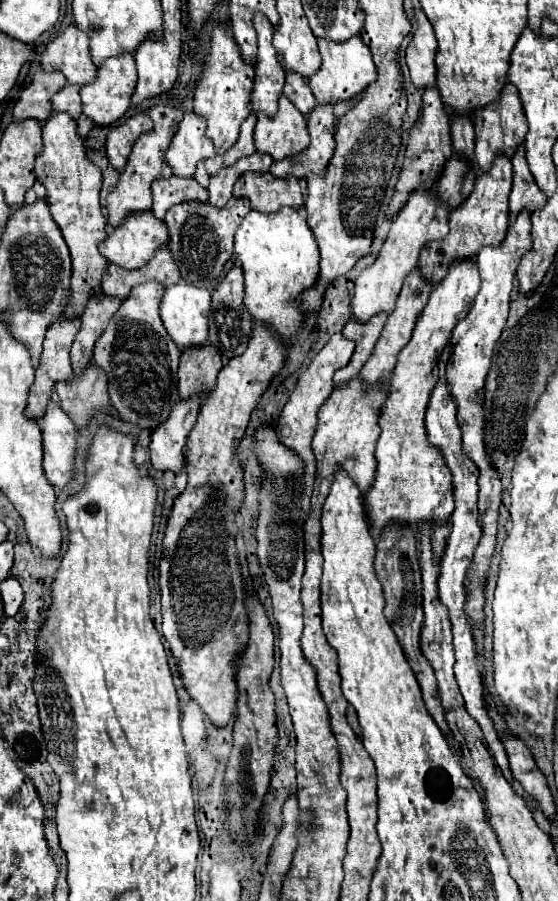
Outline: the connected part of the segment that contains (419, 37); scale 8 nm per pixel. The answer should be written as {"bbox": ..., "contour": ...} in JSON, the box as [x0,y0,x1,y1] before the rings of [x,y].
{"bbox":[407,11,437,89],"contour":[[[423,11],[415,13],[417,29],[407,45],[407,65],[411,71],[411,81],[417,89],[427,89],[435,85],[435,51],[437,41],[433,27]]]}

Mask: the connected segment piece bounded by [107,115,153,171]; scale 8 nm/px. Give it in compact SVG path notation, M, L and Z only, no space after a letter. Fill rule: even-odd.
M135 115L135 117L127 119L125 123L121 123L119 127L113 127L109 131L107 159L117 171L123 171L135 141L139 139L141 133L151 131L151 127L153 127L153 121L149 119L149 115Z

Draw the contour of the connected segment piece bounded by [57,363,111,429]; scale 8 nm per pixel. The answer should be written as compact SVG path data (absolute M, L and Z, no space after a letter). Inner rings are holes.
M91 363L81 377L71 379L71 383L59 383L57 395L59 405L67 411L67 415L71 415L77 429L87 425L89 417L97 411L111 409L105 373L95 363Z

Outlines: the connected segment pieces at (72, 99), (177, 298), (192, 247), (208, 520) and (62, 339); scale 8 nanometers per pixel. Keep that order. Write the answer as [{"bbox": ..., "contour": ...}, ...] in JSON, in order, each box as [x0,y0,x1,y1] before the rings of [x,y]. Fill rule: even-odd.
[{"bbox":[53,85,81,119],"contour":[[[65,85],[65,89],[59,91],[59,93],[53,97],[53,111],[67,111],[73,119],[79,119],[79,115],[81,115],[79,87],[75,87],[75,85]]]},{"bbox":[161,281,211,351],"contour":[[[179,281],[177,285],[169,287],[165,291],[165,297],[161,301],[161,319],[171,335],[173,343],[183,351],[191,347],[205,347],[207,345],[207,317],[211,311],[211,293],[207,287],[195,287],[185,285]]]},{"bbox":[165,199,251,283],"contour":[[[231,199],[223,209],[217,209],[209,203],[181,203],[167,211],[165,225],[169,229],[171,241],[169,251],[179,265],[181,277],[187,283],[197,283],[203,279],[217,279],[233,257],[233,235],[243,221],[243,215],[251,211],[247,199]]]},{"bbox":[159,325,285,727],"contour":[[[263,325],[253,327],[247,351],[239,357],[233,357],[219,373],[215,389],[203,399],[199,419],[187,439],[185,469],[187,469],[187,487],[175,499],[175,505],[167,517],[165,537],[161,545],[159,561],[159,585],[161,585],[161,605],[163,605],[163,637],[169,643],[169,649],[177,661],[183,685],[191,699],[199,703],[205,715],[213,721],[215,727],[223,727],[237,701],[235,685],[235,659],[243,653],[243,643],[247,643],[247,609],[245,609],[245,583],[241,577],[239,551],[237,551],[237,527],[235,513],[243,503],[243,469],[237,459],[239,441],[245,435],[251,411],[259,403],[261,395],[269,387],[271,379],[283,369],[285,347],[275,337],[275,331]]]},{"bbox":[25,317,79,421],"contour":[[[63,317],[51,325],[43,341],[43,355],[35,369],[35,383],[29,393],[29,405],[25,409],[27,419],[39,421],[49,405],[55,383],[71,379],[69,349],[79,331],[79,319],[65,321]]]}]

